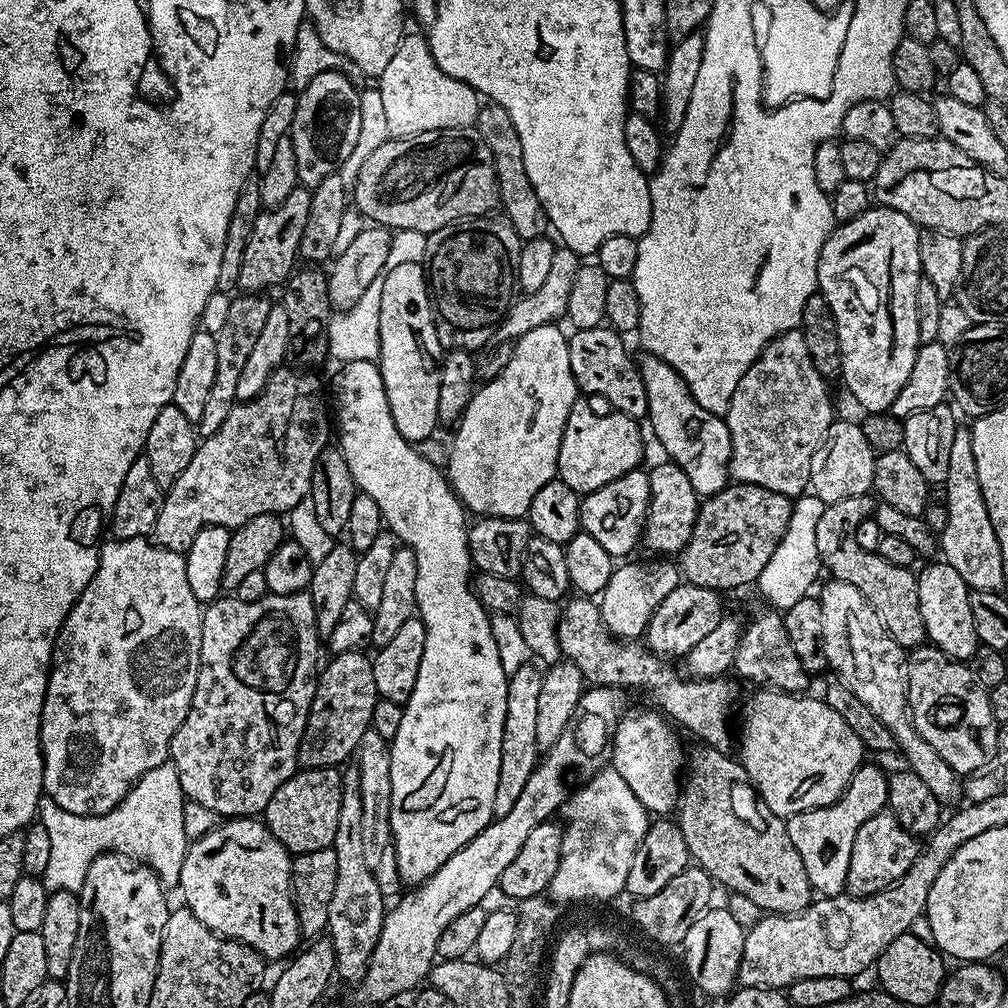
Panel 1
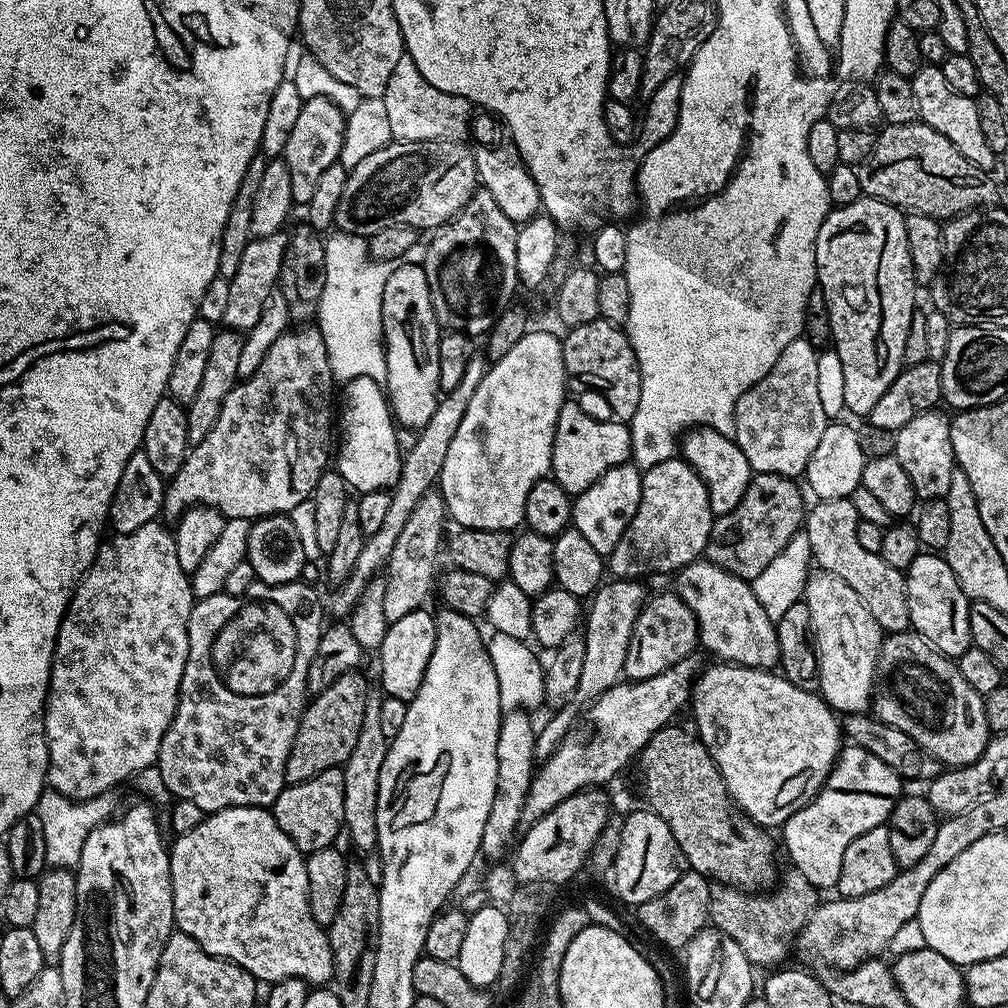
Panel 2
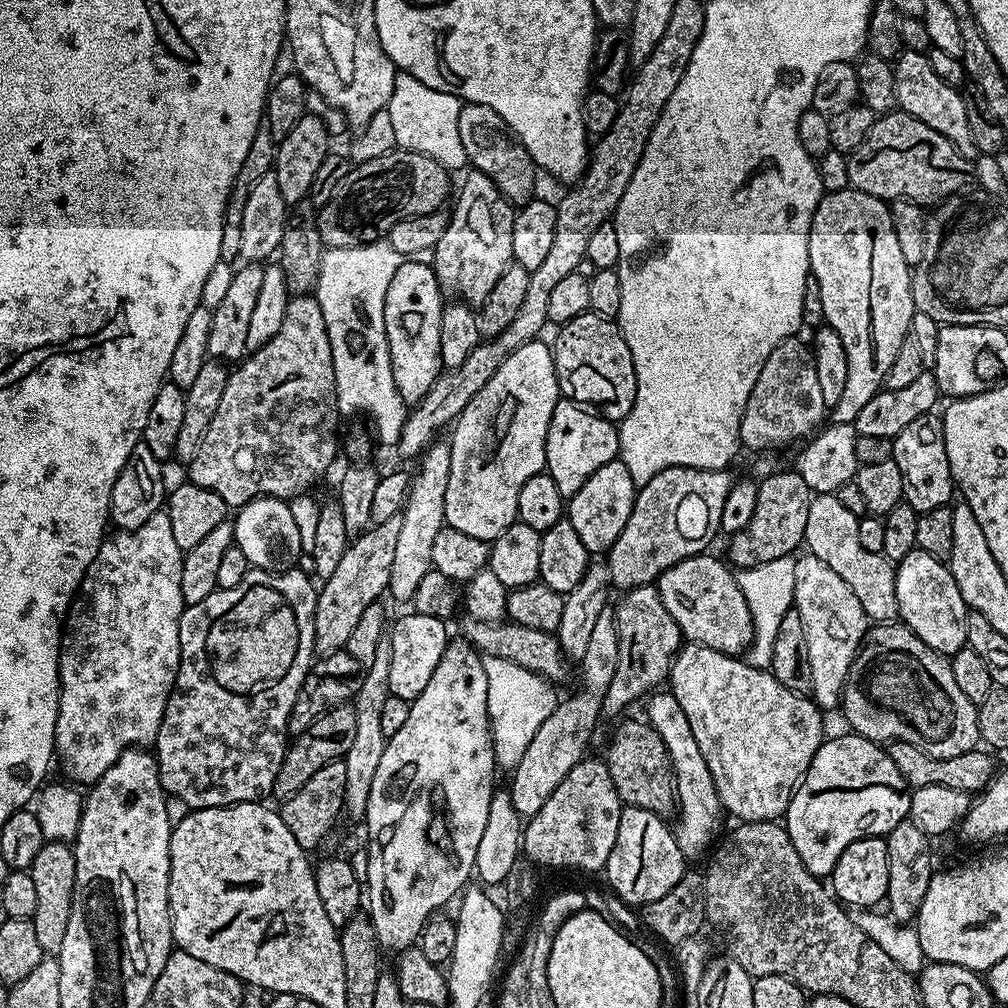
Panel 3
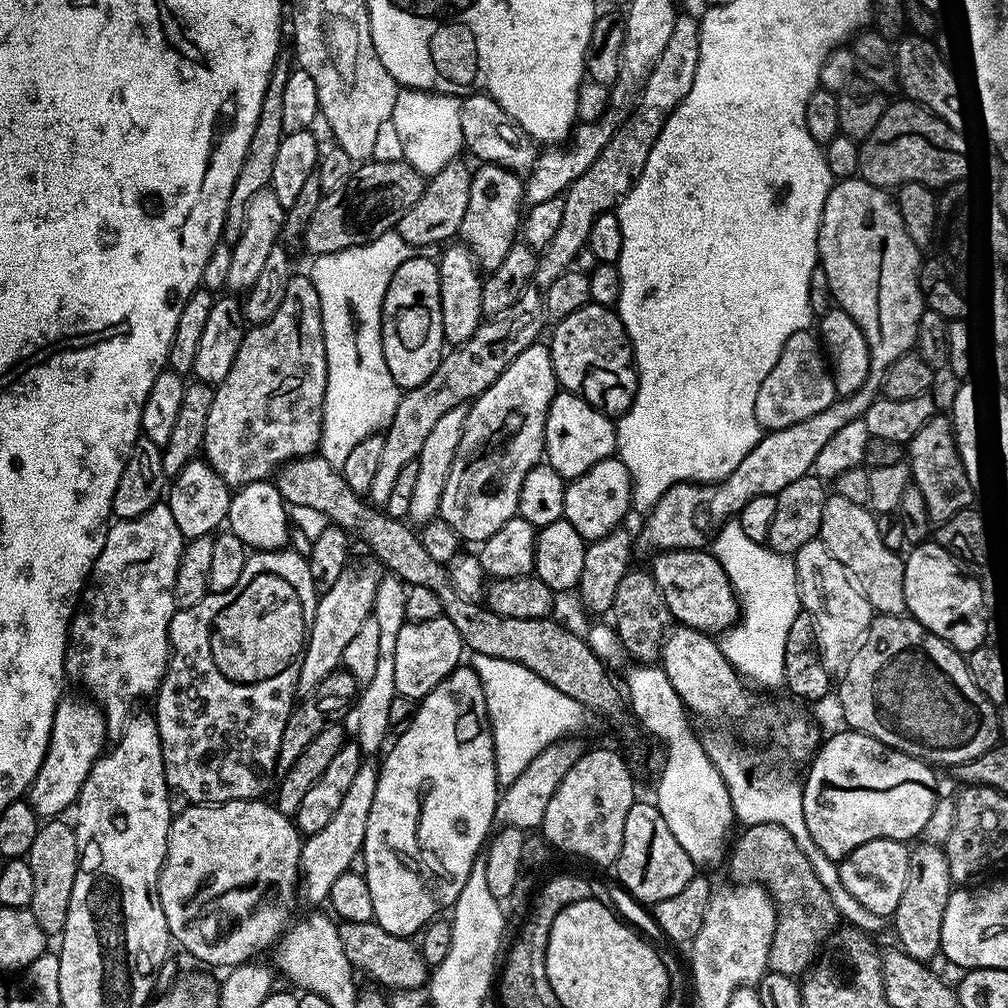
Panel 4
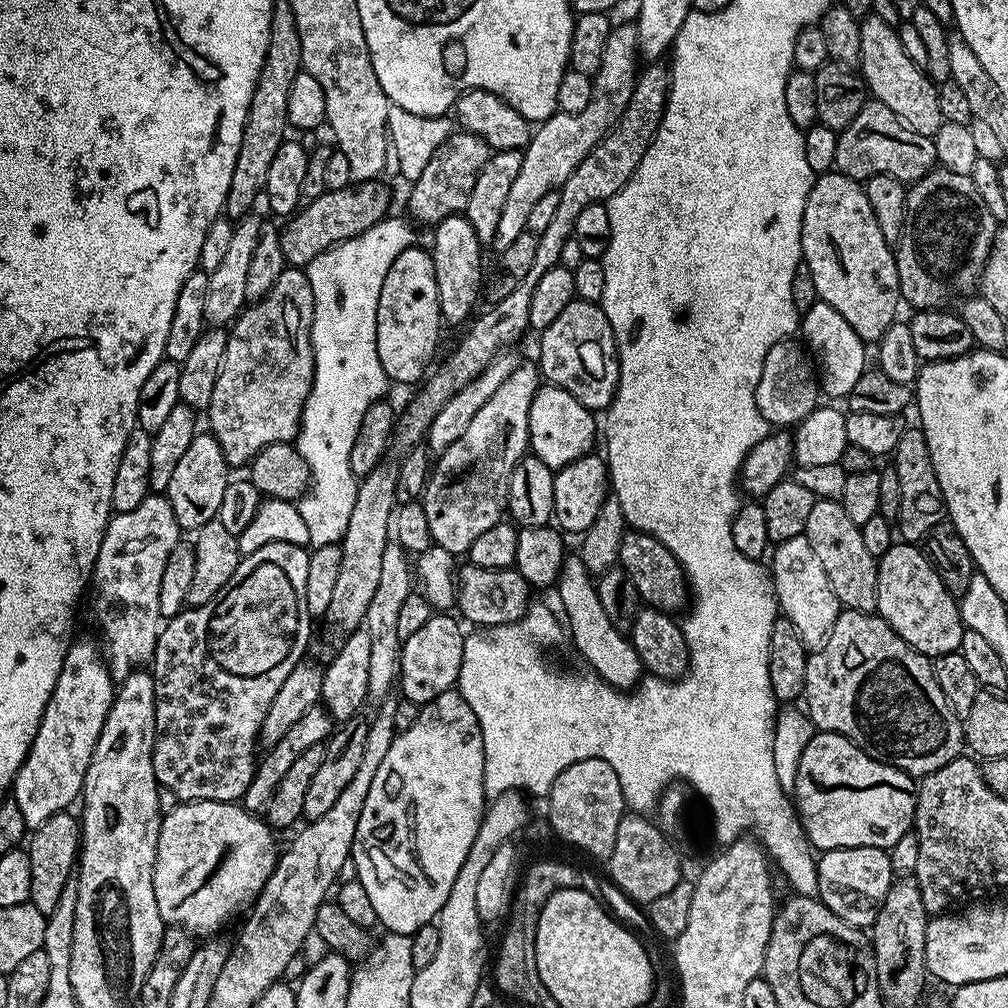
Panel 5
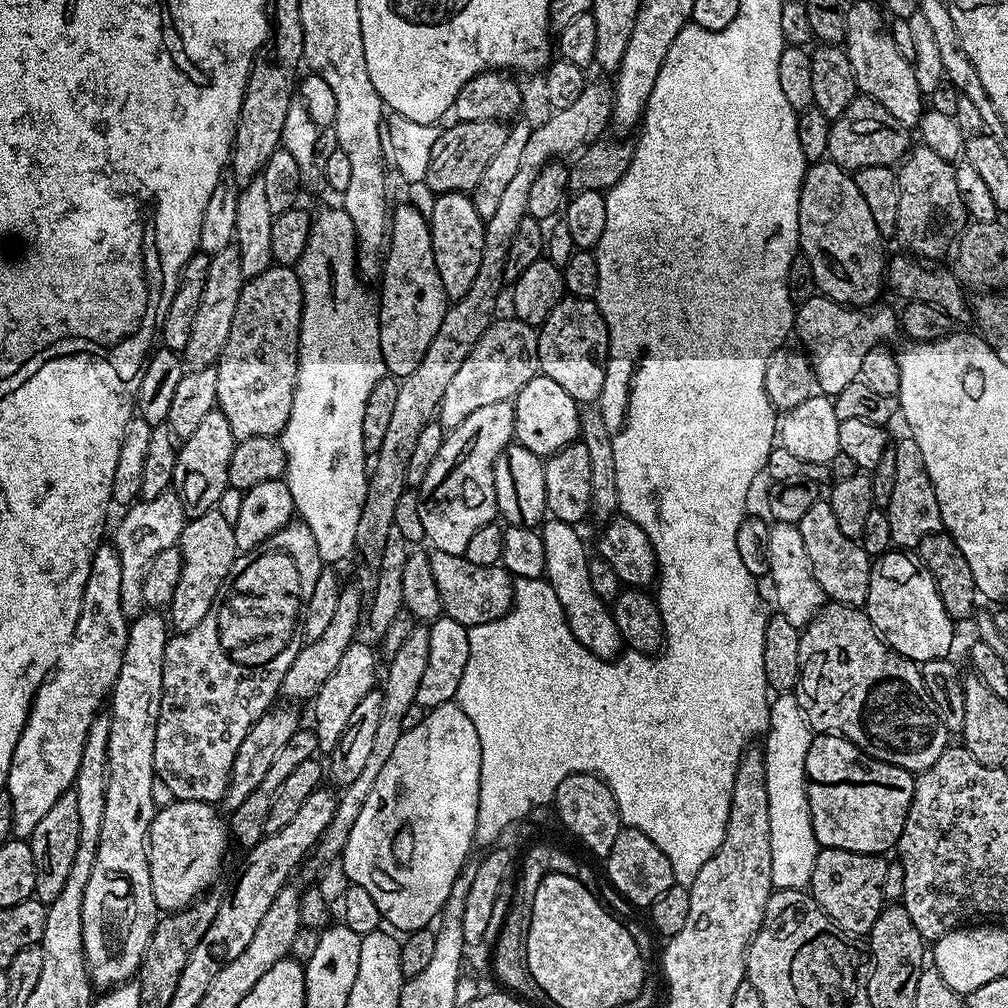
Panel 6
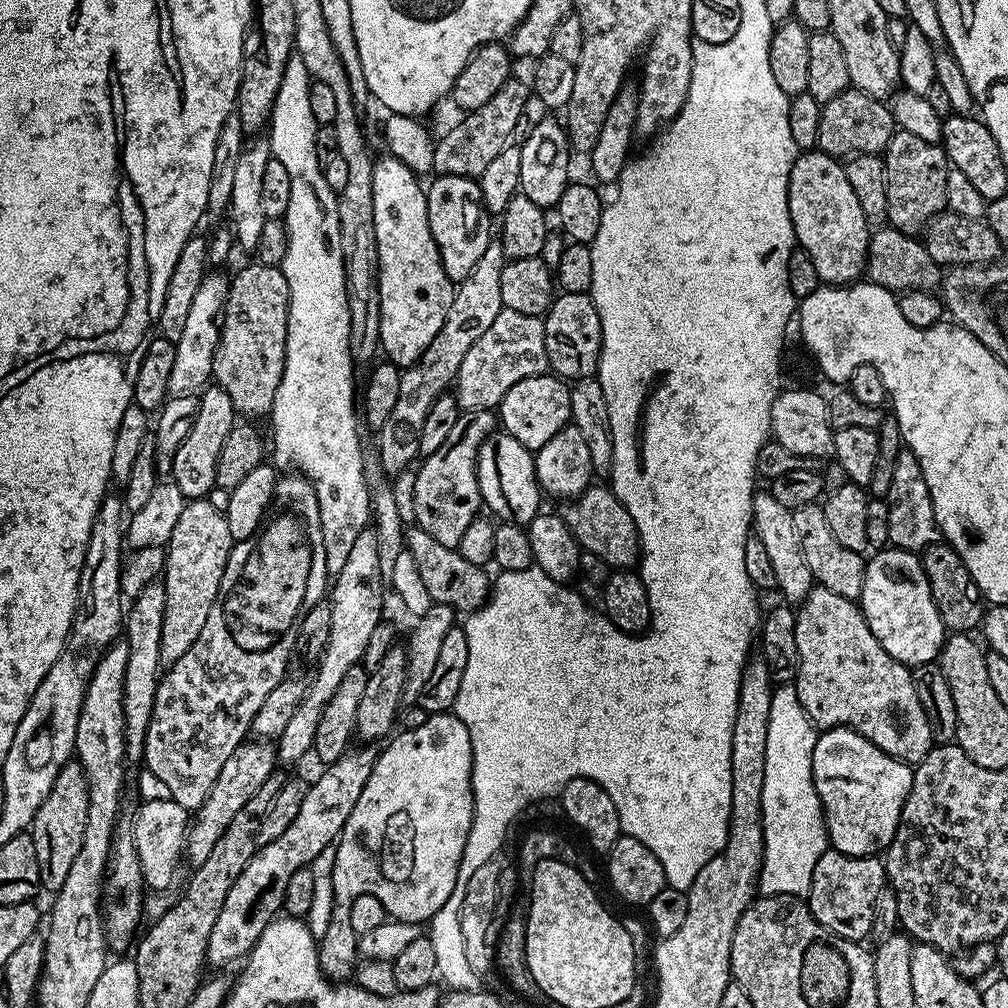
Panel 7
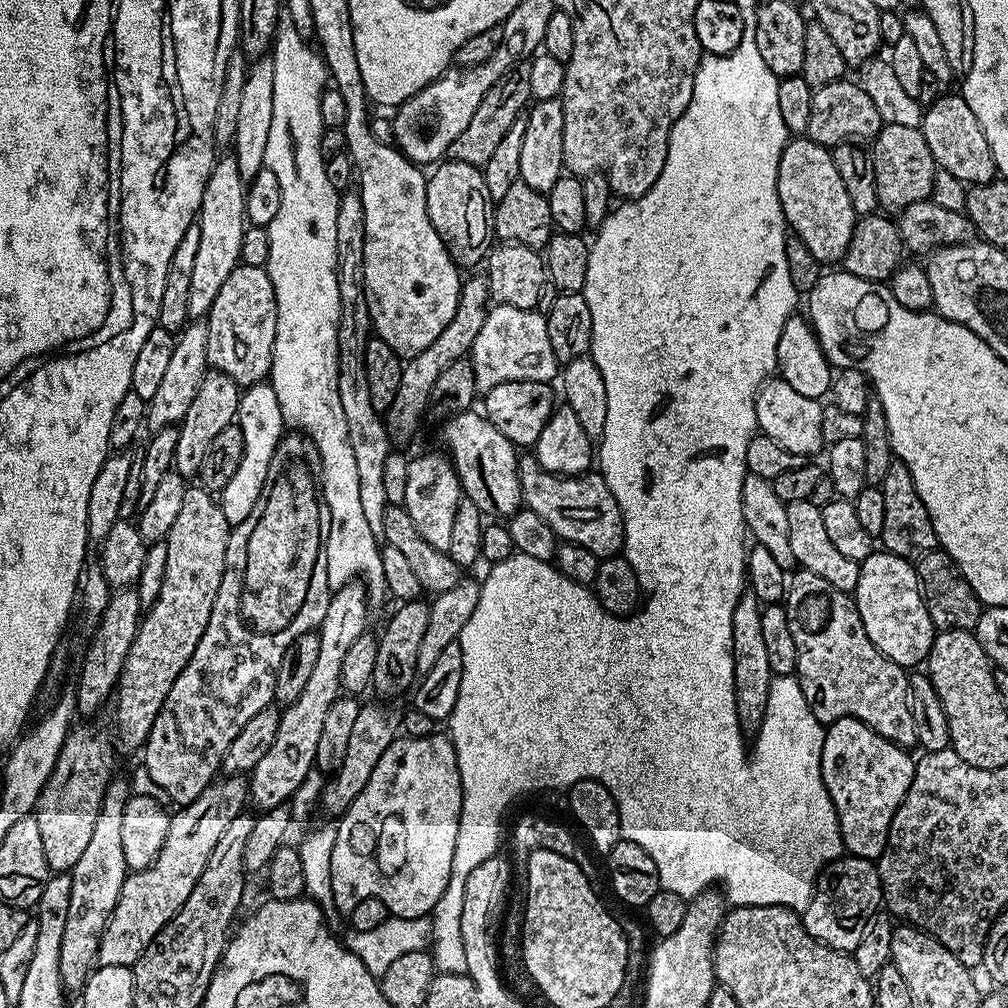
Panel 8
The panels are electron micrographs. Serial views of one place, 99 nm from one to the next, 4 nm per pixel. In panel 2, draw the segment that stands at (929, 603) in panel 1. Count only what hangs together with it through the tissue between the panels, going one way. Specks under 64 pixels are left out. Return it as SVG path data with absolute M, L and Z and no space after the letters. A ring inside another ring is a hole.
M919 554L910 562L904 581L910 606L911 631L917 632L943 656L958 658L966 654L966 650L973 647L968 613L970 601L962 586L958 586L958 578L954 578L954 570L950 570L943 555Z

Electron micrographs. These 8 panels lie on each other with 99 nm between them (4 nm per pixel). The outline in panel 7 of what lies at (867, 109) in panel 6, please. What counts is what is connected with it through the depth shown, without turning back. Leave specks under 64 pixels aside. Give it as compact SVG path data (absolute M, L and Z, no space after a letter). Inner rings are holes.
M849 87L847 92L838 94L838 98L830 98L830 102L821 107L818 148L827 156L837 158L847 158L862 152L880 154L896 131L898 127L893 120L892 109L885 101L876 100L865 92Z

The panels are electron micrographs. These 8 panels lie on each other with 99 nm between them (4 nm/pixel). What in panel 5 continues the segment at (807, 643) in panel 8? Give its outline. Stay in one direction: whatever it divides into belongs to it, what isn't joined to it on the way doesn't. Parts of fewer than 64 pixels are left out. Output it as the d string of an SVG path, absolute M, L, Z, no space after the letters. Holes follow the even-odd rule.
M841 611L832 633L817 648L820 649L813 651L806 662L802 700L819 731L845 736L868 755L901 768L913 778L923 778L961 755L965 747L964 726L934 678L933 661L911 648L879 614Z

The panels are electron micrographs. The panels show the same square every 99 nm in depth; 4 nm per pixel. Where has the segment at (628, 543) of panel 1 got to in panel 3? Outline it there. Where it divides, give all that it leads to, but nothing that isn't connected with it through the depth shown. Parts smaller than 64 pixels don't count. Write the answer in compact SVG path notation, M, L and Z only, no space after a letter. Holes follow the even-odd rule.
M617 458L606 462L602 470L594 470L582 482L582 490L567 501L566 518L578 530L578 538L582 538L582 546L586 546L589 554L604 554L614 546L618 534L622 534L622 526L626 526L626 518L630 518L630 510L634 510L637 491L638 485L630 470Z

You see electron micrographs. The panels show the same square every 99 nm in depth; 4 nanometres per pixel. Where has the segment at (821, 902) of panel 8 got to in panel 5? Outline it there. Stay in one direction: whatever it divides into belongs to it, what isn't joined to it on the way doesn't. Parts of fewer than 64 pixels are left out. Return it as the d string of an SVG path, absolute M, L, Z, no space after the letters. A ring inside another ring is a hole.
M835 848L819 857L819 899L837 916L851 917L852 904L879 906L894 882L892 857L883 848Z

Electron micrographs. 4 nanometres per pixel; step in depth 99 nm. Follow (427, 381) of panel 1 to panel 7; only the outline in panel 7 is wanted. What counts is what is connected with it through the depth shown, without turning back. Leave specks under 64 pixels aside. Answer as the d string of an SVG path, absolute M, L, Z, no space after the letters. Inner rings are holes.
M390 154L385 155L385 160L377 159L372 169L374 238L378 246L376 285L380 295L380 347L383 355L388 355L385 357L403 370L412 367L418 362L418 358L422 358L426 346L434 342L434 334L442 330L442 322L446 322L446 314L450 310L454 282L446 274L442 258L438 254L438 246L434 242L434 234L430 234L428 197L425 185L416 181L419 180L417 173L411 172Z

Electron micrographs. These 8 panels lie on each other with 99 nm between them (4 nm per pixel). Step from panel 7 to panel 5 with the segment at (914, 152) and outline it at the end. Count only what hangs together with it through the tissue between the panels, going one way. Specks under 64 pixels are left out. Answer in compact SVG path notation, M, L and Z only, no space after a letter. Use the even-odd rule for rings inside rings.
M937 166L923 178L915 181L907 189L907 193L904 206L904 230L900 235L899 243L894 248L901 301L905 305L909 304L909 309L912 310L944 308L951 305L948 303L955 298L956 292L975 293L992 248L992 241L996 236L998 222L994 214L990 214L986 202L982 202L971 175L963 176Z

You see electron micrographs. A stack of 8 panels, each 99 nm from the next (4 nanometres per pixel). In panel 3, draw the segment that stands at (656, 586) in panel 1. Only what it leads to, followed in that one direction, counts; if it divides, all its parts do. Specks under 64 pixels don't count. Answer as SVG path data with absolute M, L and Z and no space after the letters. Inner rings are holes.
M606 610L602 614L598 614L598 622L590 634L590 643L586 654L578 661L578 668L580 668L580 689L573 696L566 697L565 700L563 697L550 714L550 718L546 718L546 722L542 722L542 726L538 726L538 734L534 734L534 738L530 738L530 746L526 746L522 758L511 773L511 776L513 775L512 785L510 785L512 801L521 817L530 818L534 814L538 814L538 810L542 810L542 806L546 806L546 798L550 798L550 794L554 794L554 790L560 785L562 778L566 778L570 774L570 770L579 760L585 759L587 752L584 751L587 750L588 743L592 740L596 719L601 719L604 711L606 690L610 686L610 682L614 682L614 670L618 670L618 630L616 629L616 617L611 611Z

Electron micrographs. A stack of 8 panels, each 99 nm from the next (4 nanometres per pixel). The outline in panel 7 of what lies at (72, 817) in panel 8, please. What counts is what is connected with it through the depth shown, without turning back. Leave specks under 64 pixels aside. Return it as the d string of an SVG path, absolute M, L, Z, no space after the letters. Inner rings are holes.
M69 762L62 766L46 802L34 814L30 835L34 842L34 854L38 857L38 878L45 893L54 894L62 890L62 882L70 875L70 866L82 846L82 834L86 834L86 806L90 806L90 794L86 774L79 762Z

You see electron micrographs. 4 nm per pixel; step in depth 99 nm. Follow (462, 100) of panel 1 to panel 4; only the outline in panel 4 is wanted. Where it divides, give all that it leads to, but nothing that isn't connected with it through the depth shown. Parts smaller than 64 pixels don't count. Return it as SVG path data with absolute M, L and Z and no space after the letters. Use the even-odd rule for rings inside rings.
M404 88L403 90L397 91L396 101L394 102L394 110L390 117L394 124L394 130L396 131L396 140L402 142L402 154L403 161L405 164L409 164L414 170L418 170L420 175L425 178L430 178L442 166L450 163L452 160L457 159L461 155L462 149L464 148L464 139L462 138L462 118L460 117L460 100L455 96L446 96L442 92L424 92L420 88Z

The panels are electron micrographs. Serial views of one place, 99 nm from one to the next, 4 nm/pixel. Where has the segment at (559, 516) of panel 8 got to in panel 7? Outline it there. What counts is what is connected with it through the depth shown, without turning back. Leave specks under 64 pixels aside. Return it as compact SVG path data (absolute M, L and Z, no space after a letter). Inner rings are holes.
M588 487L582 495L563 505L562 515L566 526L570 534L574 534L581 549L598 554L598 558L602 558L602 562L606 562L609 569L631 569L640 558L640 535L634 526L634 518L630 518L626 506L622 506L611 487L596 487Z

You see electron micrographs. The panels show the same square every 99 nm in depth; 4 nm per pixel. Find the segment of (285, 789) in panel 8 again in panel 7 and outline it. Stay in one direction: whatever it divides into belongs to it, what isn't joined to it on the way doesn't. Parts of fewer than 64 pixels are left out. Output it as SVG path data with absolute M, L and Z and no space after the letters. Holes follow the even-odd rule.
M369 526L354 538L354 546L350 546L350 554L346 557L346 563L342 570L334 574L334 579L330 584L330 638L324 647L324 654L315 665L312 681L309 679L302 698L302 706L298 706L298 711L294 713L294 718L290 718L290 723L286 725L286 730L275 741L276 758L281 765L296 764L304 755L311 753L314 748L315 734L317 733L319 719L326 704L333 697L338 689L342 678L351 667L359 665L364 658L366 642L370 642L370 634L374 634L374 626L382 623L380 616L384 612L384 588L386 592L386 578L382 574L382 565L378 563L378 538L375 527Z

